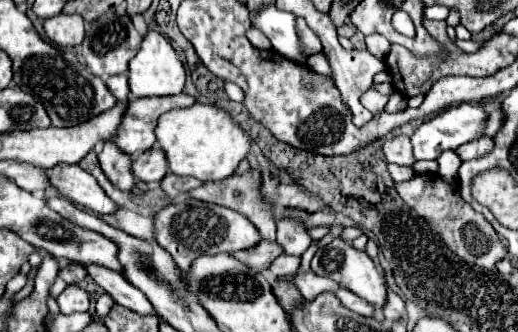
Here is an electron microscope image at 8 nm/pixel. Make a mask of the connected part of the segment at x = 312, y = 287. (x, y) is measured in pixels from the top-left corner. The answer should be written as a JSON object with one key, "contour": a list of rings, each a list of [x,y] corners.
{"contour":[[[298,272],[298,274],[294,274],[292,282],[294,282],[294,286],[300,290],[300,294],[306,300],[314,300],[318,294],[338,288],[338,284],[330,280],[328,276],[314,276],[312,272],[306,272],[306,274],[300,274]]]}

